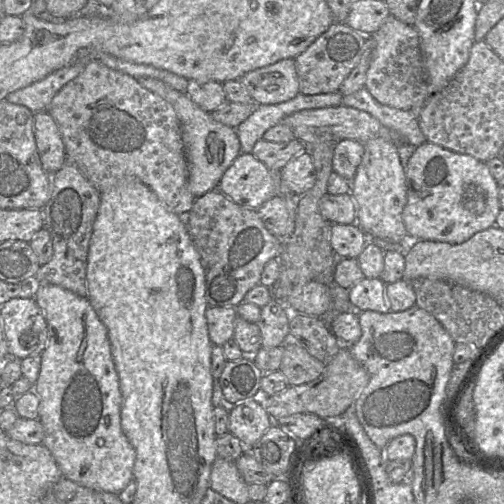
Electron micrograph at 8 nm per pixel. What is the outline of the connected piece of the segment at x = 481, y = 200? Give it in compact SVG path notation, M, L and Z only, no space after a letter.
M426 141L418 146L406 166L407 203L402 212L405 229L412 240L461 244L477 232L495 226L500 208L497 181L485 162Z

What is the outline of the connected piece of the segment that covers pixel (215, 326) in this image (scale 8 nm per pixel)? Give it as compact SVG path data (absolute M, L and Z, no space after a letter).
M209 306L206 309L208 335L214 345L223 346L233 338L236 307Z

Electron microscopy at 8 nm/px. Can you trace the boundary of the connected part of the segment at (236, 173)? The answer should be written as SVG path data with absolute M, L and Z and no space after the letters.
M240 153L223 173L217 188L234 203L258 209L275 195L273 173L252 153Z

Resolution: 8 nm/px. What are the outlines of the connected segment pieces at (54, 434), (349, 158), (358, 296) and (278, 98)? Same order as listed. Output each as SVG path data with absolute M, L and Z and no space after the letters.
M36 284L34 299L43 312L47 323L47 345L41 353L41 363L38 378L34 384L34 391L39 397L39 418L44 429L44 445L53 456L62 476L75 483L98 492L120 493L132 480L136 452L126 438L121 428L120 410L122 395L119 387L119 377L115 368L110 349L108 332L105 325L99 319L87 297L81 297L62 287L52 284Z
M344 139L335 143L332 161L333 172L347 181L352 181L363 155L364 144L359 141Z
M364 278L349 289L349 299L357 312L375 311L389 313L390 302L385 295L385 284L381 279Z
M286 58L245 73L239 80L256 104L287 102L299 93L295 59Z

